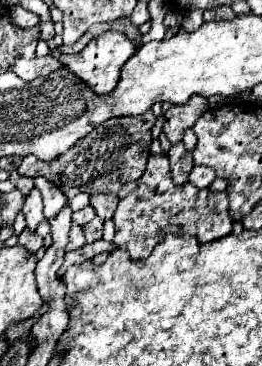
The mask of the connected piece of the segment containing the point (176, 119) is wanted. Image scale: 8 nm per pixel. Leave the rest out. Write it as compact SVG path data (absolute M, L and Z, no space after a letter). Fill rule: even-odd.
M194 96L186 106L172 106L164 118L164 132L172 144L182 140L186 128L192 128L194 122L208 110L208 100Z

